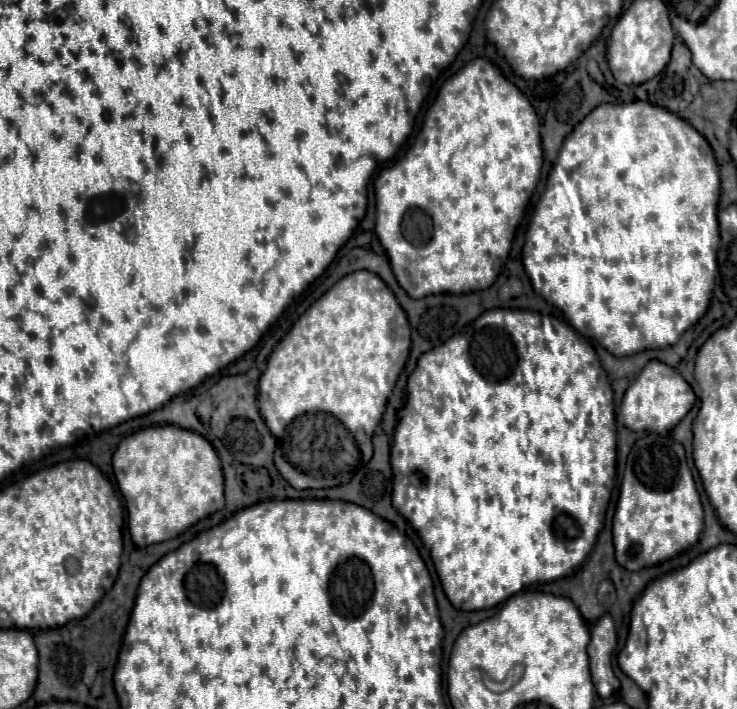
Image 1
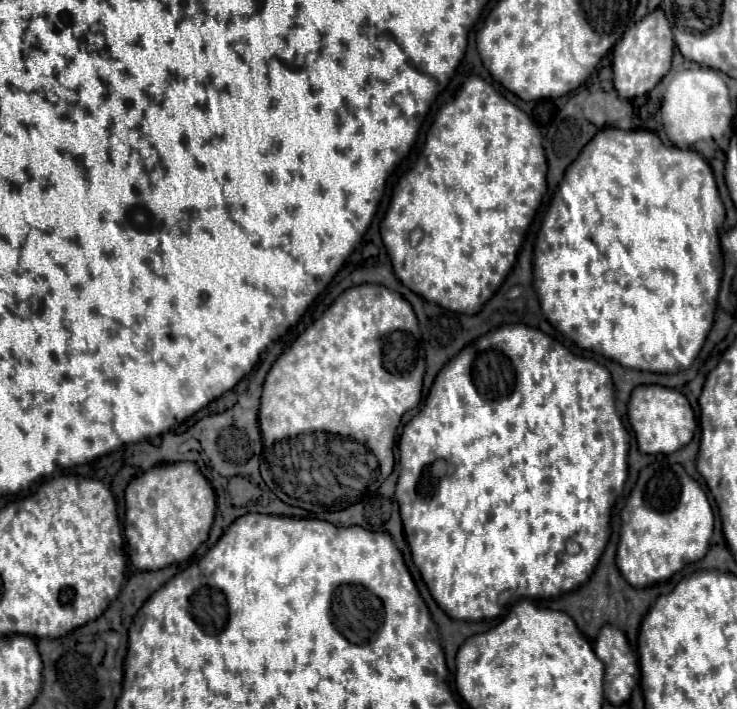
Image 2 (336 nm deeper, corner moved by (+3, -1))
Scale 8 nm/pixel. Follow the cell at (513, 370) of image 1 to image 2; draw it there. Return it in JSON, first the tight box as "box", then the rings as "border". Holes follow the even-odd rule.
{"box":[395,324,629,620],"border":[[[525,324],[499,326],[451,358],[437,374],[421,412],[403,428],[403,434],[399,438],[401,472],[395,490],[413,564],[421,572],[421,578],[425,580],[431,596],[441,606],[441,610],[453,620],[487,620],[499,616],[499,596],[507,590],[521,598],[547,600],[571,592],[587,582],[609,540],[611,508],[627,480],[627,450],[629,434],[615,410],[615,392],[609,370],[593,360],[577,358],[569,348],[545,332],[529,328]],[[569,542],[575,542],[579,548],[575,552],[569,552]]]}

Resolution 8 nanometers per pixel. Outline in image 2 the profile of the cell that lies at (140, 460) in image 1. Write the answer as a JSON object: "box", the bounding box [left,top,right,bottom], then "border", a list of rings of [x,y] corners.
{"box":[125,462,215,570],"border":[[[193,462],[163,464],[131,480],[125,490],[125,538],[137,570],[161,570],[189,560],[209,536],[215,518],[215,494]]]}

